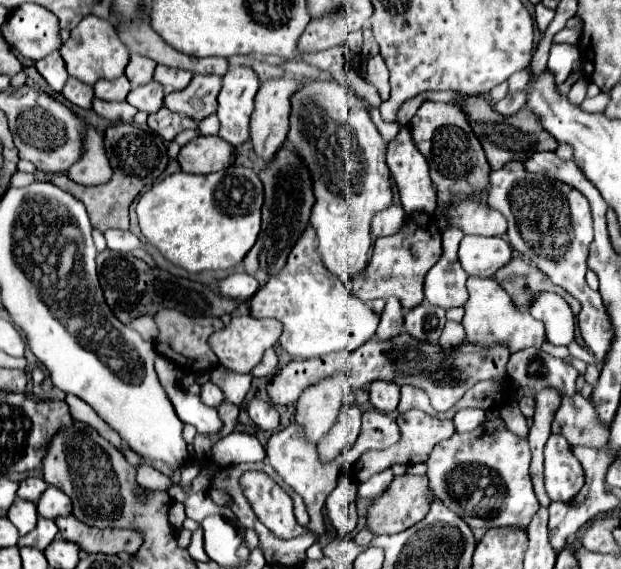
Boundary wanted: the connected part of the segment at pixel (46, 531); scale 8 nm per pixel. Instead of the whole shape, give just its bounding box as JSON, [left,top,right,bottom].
[17,518,57,550]

